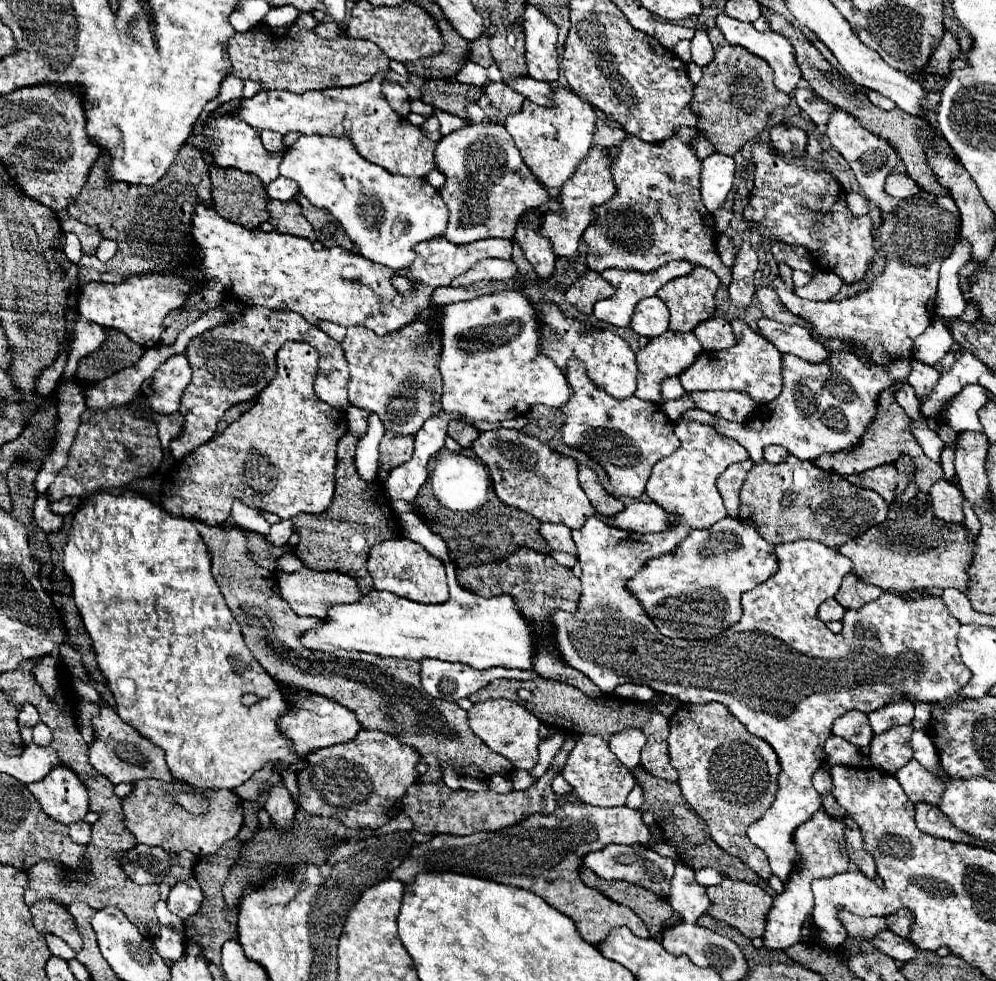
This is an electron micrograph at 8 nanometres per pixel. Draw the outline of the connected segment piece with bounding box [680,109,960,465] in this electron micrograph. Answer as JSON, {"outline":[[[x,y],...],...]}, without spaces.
{"outline":[[[840,109],[832,111],[826,125],[826,137],[854,171],[866,199],[880,211],[882,223],[876,229],[876,247],[882,251],[886,263],[882,275],[870,289],[844,301],[804,301],[780,275],[772,279],[772,287],[782,305],[812,325],[812,337],[818,343],[824,345],[828,339],[838,339],[840,343],[862,347],[864,357],[858,349],[828,349],[830,357],[822,363],[784,355],[784,387],[780,397],[758,407],[748,421],[732,423],[700,409],[690,409],[680,417],[682,421],[712,425],[718,433],[736,439],[746,447],[756,465],[764,463],[764,449],[768,445],[782,445],[790,455],[802,461],[814,461],[822,453],[852,449],[860,443],[862,433],[874,417],[878,393],[894,383],[888,369],[912,369],[914,339],[926,331],[934,315],[940,263],[952,253],[956,241],[960,241],[960,211],[952,197],[940,197],[926,191],[908,199],[888,197],[884,191],[886,177],[900,161],[888,141],[872,135],[860,127],[852,115]]]}

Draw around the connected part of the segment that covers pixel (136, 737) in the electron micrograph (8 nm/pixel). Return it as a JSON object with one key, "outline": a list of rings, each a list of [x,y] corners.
{"outline":[[[100,703],[100,707],[102,707],[100,717],[92,719],[94,729],[96,729],[96,741],[90,745],[92,767],[98,773],[106,775],[114,785],[118,785],[122,781],[136,783],[140,779],[160,779],[166,783],[174,783],[176,779],[168,771],[164,751],[158,745],[154,745],[152,741],[148,741],[146,737],[142,737],[128,723],[124,723],[112,709],[104,707],[104,703]]]}

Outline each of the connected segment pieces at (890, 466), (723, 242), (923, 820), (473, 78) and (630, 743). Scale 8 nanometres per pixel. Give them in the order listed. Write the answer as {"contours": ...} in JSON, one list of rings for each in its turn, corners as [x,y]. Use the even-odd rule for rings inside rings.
{"contours":[[[[884,463],[880,467],[868,469],[864,473],[848,475],[846,479],[858,487],[872,489],[872,491],[880,493],[888,503],[892,503],[894,501],[894,489],[898,483],[898,469],[894,463]]],[[[720,235],[718,243],[716,243],[716,249],[718,249],[718,255],[720,255],[722,263],[728,269],[732,269],[734,263],[736,263],[736,253],[738,253],[738,249],[734,247],[734,241],[730,237],[726,237],[726,235]]],[[[928,803],[916,805],[916,823],[918,823],[920,831],[924,831],[932,837],[976,845],[976,841],[972,841],[972,837],[968,837],[968,833],[960,833],[960,829],[956,829],[956,825],[952,825],[944,817],[944,813],[940,813],[938,807],[932,807]]],[[[470,61],[462,71],[456,75],[457,81],[464,84],[478,86],[485,83],[486,69],[480,63]]],[[[626,729],[626,731],[616,733],[610,739],[610,749],[622,761],[622,765],[626,765],[626,769],[634,771],[640,763],[640,751],[644,743],[646,743],[646,737],[642,731]]]]}

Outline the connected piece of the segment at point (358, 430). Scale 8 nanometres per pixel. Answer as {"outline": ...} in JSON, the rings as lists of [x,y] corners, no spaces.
{"outline":[[[350,405],[346,409],[346,419],[348,419],[348,431],[356,437],[362,437],[366,433],[366,421],[368,421],[368,411],[366,409],[356,409]]]}

